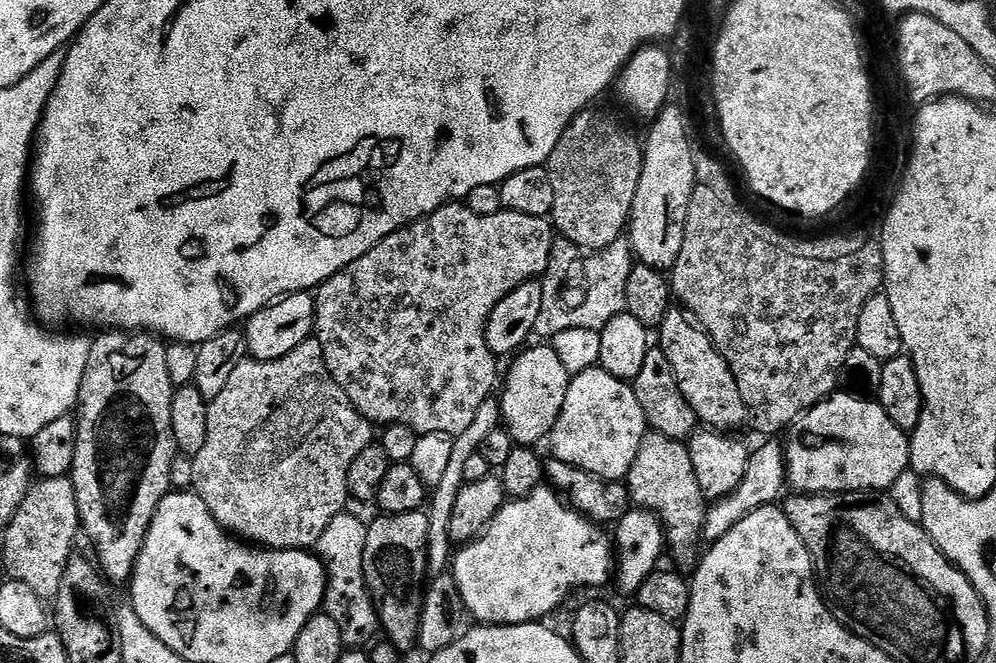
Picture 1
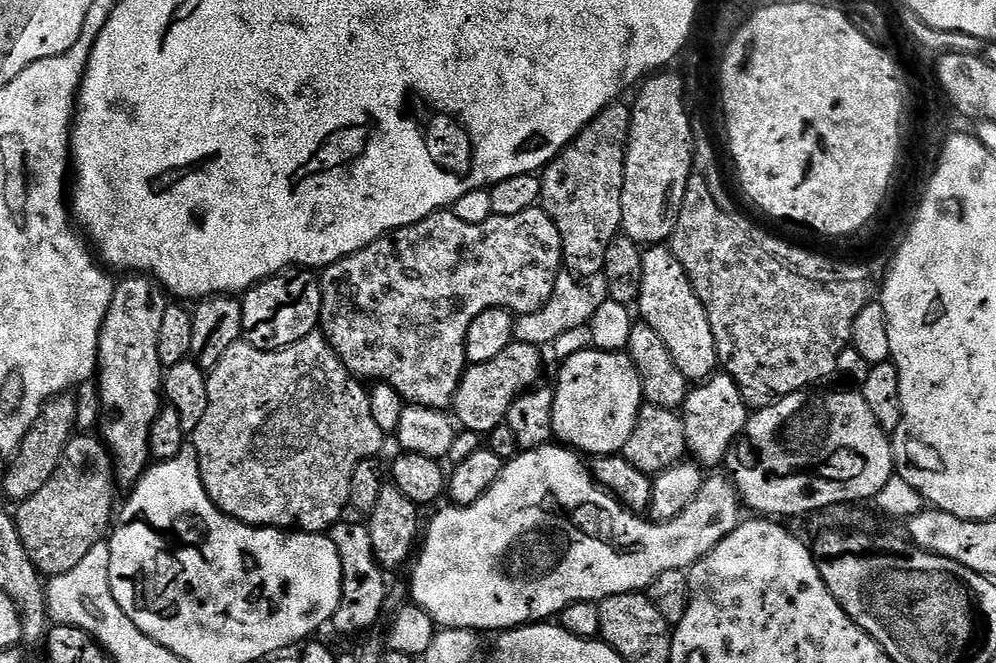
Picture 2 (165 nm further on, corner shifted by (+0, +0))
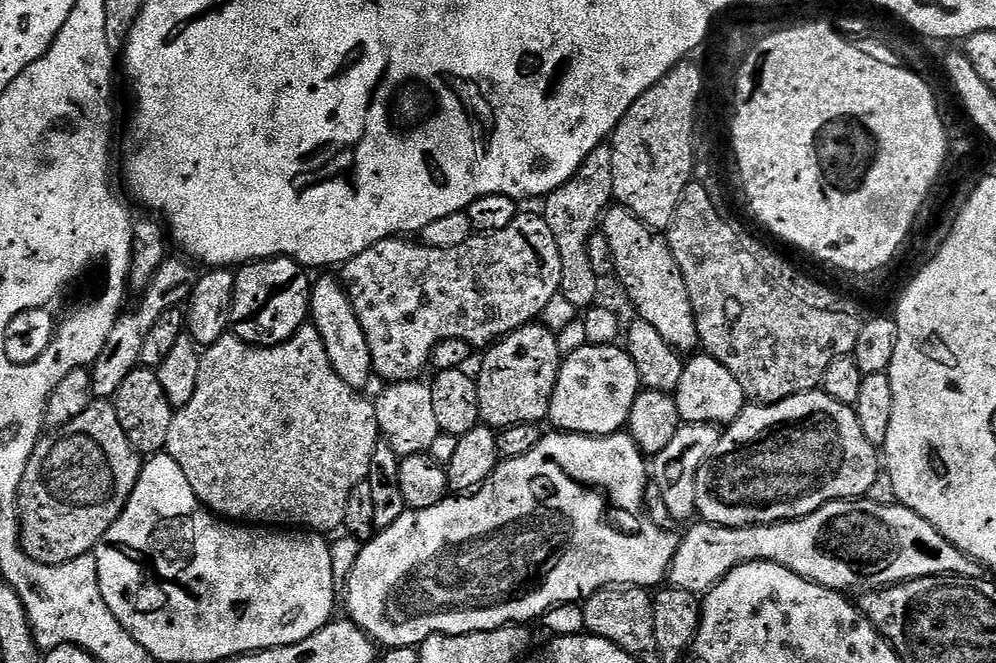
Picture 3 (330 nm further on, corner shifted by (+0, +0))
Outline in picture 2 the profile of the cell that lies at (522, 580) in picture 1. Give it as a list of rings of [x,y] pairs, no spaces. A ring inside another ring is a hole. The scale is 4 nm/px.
[[[550,443],[544,445],[543,448],[530,448],[524,451],[521,451],[517,454],[513,460],[507,461],[505,463],[502,474],[498,478],[498,482],[494,482],[494,486],[490,486],[490,490],[486,490],[486,494],[482,498],[478,498],[478,502],[474,502],[470,506],[462,506],[461,508],[455,506],[447,506],[432,521],[427,521],[426,527],[422,532],[422,543],[419,545],[418,551],[415,553],[414,560],[416,558],[416,565],[412,568],[412,600],[411,603],[415,607],[426,610],[426,614],[430,614],[430,618],[435,621],[435,623],[440,628],[470,628],[475,630],[477,633],[485,634],[484,632],[492,632],[491,634],[499,633],[501,630],[507,630],[510,628],[518,628],[521,624],[534,624],[537,622],[548,622],[553,618],[559,617],[560,613],[564,611],[565,608],[568,608],[572,604],[577,604],[578,602],[586,602],[591,600],[593,602],[599,602],[610,598],[614,594],[626,594],[627,592],[644,592],[649,586],[654,582],[654,578],[658,578],[658,574],[662,574],[666,570],[674,570],[675,568],[683,568],[685,570],[692,567],[692,565],[697,564],[703,556],[710,554],[710,550],[714,550],[714,546],[718,546],[718,542],[722,542],[722,538],[726,538],[730,535],[733,530],[739,526],[742,519],[742,501],[739,494],[736,493],[736,486],[732,483],[731,479],[727,475],[716,476],[720,474],[712,474],[705,479],[704,484],[698,490],[698,498],[694,498],[694,502],[690,502],[690,506],[686,506],[686,510],[682,510],[682,514],[678,514],[674,519],[667,522],[653,522],[651,519],[645,518],[643,515],[636,515],[631,512],[628,508],[624,507],[615,496],[611,495],[607,488],[592,475],[589,465],[573,449],[565,448],[563,446],[557,446],[555,443]]]

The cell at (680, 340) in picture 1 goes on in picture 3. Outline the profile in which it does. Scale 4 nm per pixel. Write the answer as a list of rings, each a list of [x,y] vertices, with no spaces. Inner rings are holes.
[[[623,206],[609,207],[602,219],[602,233],[610,242],[615,264],[614,276],[624,283],[632,304],[637,308],[639,319],[650,322],[666,342],[670,342],[681,354],[692,354],[701,347],[698,334],[698,322],[694,314],[694,306],[690,302],[690,294],[686,290],[686,282],[682,278],[682,270],[670,250],[667,239],[657,229],[651,228],[645,220],[640,220],[630,209]]]

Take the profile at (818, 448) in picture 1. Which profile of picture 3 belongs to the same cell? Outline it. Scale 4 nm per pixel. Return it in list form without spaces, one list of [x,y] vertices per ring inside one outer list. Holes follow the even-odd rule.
[[[813,390],[794,394],[777,404],[757,404],[749,403],[740,412],[740,417],[733,424],[727,425],[720,433],[720,440],[714,446],[714,450],[702,462],[698,470],[698,502],[696,511],[701,521],[709,524],[721,524],[731,528],[741,528],[747,524],[775,524],[778,520],[796,520],[800,516],[810,514],[818,510],[826,502],[831,500],[855,500],[867,497],[870,486],[874,485],[874,480],[882,471],[882,460],[878,455],[877,445],[870,443],[866,434],[862,434],[862,426],[858,426],[855,407],[851,404],[843,404],[833,398],[829,392],[823,390]]]

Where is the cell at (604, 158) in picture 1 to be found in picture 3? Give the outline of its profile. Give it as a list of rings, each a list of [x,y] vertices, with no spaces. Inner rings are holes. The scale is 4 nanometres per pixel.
[[[602,143],[587,156],[571,179],[549,193],[543,201],[542,215],[555,236],[562,258],[559,293],[574,304],[577,310],[590,308],[599,297],[600,277],[592,268],[588,242],[613,200],[613,154],[608,144]]]

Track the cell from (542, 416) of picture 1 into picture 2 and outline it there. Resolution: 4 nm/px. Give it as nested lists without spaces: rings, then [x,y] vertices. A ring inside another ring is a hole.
[[[514,340],[490,362],[471,365],[460,380],[453,400],[452,412],[457,423],[465,431],[488,435],[494,424],[501,423],[507,417],[509,407],[516,397],[539,385],[542,376],[540,353],[539,347]]]

